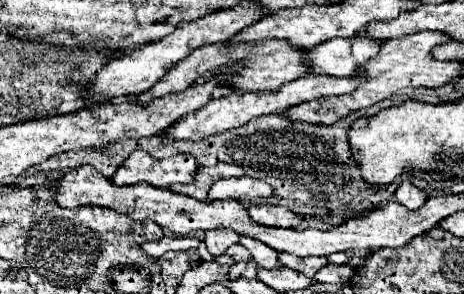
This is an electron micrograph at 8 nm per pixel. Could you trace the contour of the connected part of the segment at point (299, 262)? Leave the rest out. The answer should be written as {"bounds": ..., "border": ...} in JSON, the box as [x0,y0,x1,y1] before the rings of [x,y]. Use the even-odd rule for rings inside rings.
{"bounds":[279,252,330,278],"border":[[[279,252],[279,259],[283,266],[304,273],[304,275],[310,278],[314,278],[318,269],[322,269],[326,263],[330,263],[328,257],[310,256],[301,258],[286,252]]]}

